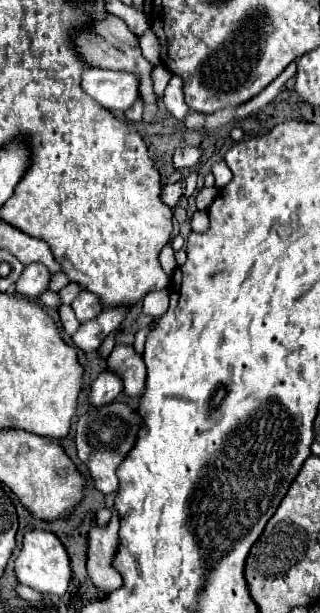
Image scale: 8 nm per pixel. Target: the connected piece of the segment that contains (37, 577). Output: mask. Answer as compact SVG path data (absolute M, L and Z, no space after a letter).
M32 530L24 536L24 544L20 550L20 556L16 558L16 576L18 582L24 586L30 586L42 594L50 596L62 596L68 590L68 584L72 580L72 568L70 568L70 556L60 542L58 536L44 530Z

